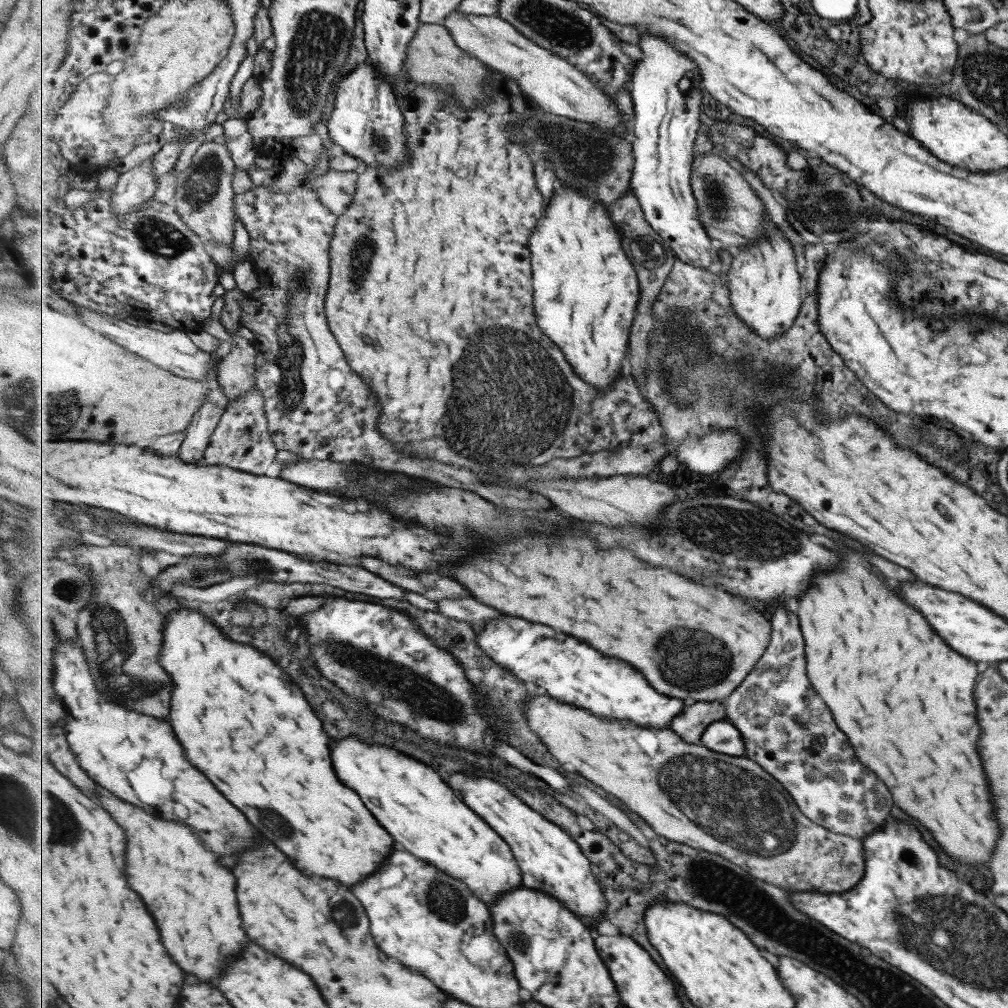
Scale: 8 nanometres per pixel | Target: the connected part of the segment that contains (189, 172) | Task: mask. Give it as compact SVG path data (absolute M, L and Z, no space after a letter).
M222 137L202 143L192 158L192 163L180 174L177 195L171 200L183 221L203 240L232 243L235 236L235 190L233 178L237 172L233 156L228 151L228 140Z

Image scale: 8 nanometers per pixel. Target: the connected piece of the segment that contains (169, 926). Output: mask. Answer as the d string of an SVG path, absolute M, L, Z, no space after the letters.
M97 785L97 795L93 798L107 812L111 812L111 816L115 816L119 826L127 832L127 876L131 876L131 888L135 888L135 892L147 900L151 914L155 920L159 920L159 928L165 936L163 944L167 944L171 956L175 956L183 970L197 974L203 982L213 982L213 976L217 982L221 968L249 942L245 930L241 928L243 920L237 900L237 878L233 872L219 862L219 856L203 844L201 836L191 826L155 818L147 810L121 800L101 785Z

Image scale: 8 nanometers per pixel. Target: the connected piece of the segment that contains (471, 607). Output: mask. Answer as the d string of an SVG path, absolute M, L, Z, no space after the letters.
M475 598L443 599L439 602L439 610L441 615L449 619L468 622L481 630L484 624L497 620L497 616L501 616L501 612L477 602Z

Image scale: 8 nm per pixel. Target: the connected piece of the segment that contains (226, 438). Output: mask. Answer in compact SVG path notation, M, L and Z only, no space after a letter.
M255 386L247 393L243 393L239 399L228 403L225 414L205 449L205 462L210 465L227 465L258 475L272 473L279 450L273 443L269 422L265 413L265 396L261 389Z

